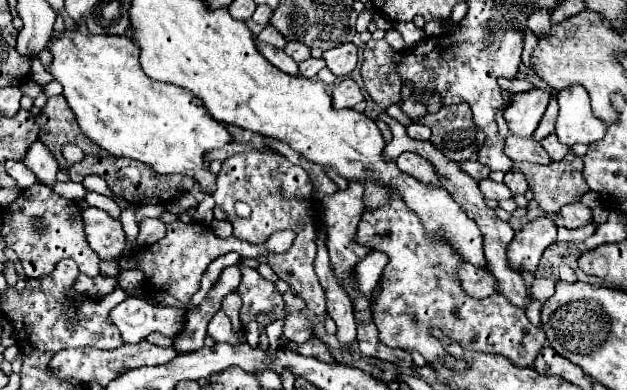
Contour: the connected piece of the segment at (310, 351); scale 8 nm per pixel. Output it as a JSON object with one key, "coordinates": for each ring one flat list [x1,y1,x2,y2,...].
{"coordinates":[[279,337,279,349,291,349,295,353,307,355,307,357,317,357,319,361,327,361,327,363,337,363,331,349,319,339,319,337,311,337,307,343,291,343,287,341,287,337]]}

